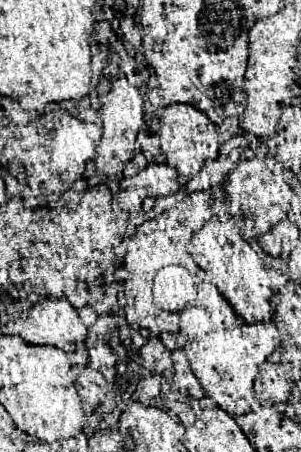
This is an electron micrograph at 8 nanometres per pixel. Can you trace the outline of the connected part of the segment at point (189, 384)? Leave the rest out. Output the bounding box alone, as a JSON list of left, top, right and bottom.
[172,348,204,398]

